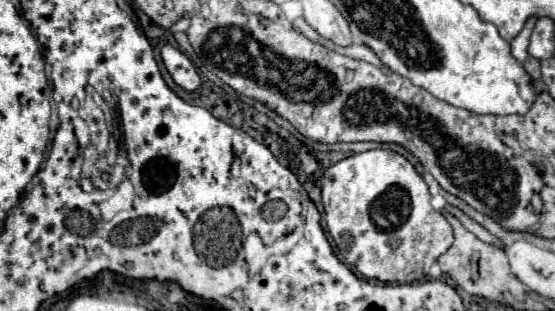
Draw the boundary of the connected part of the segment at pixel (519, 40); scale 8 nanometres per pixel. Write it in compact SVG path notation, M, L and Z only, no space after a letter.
M531 17L527 23L525 23L525 27L523 27L523 31L511 41L511 53L513 53L513 57L517 59L517 61L525 61L527 59L527 47L529 47L529 35L531 35L531 31L533 31L533 25L535 25L535 21L537 21L537 17Z

